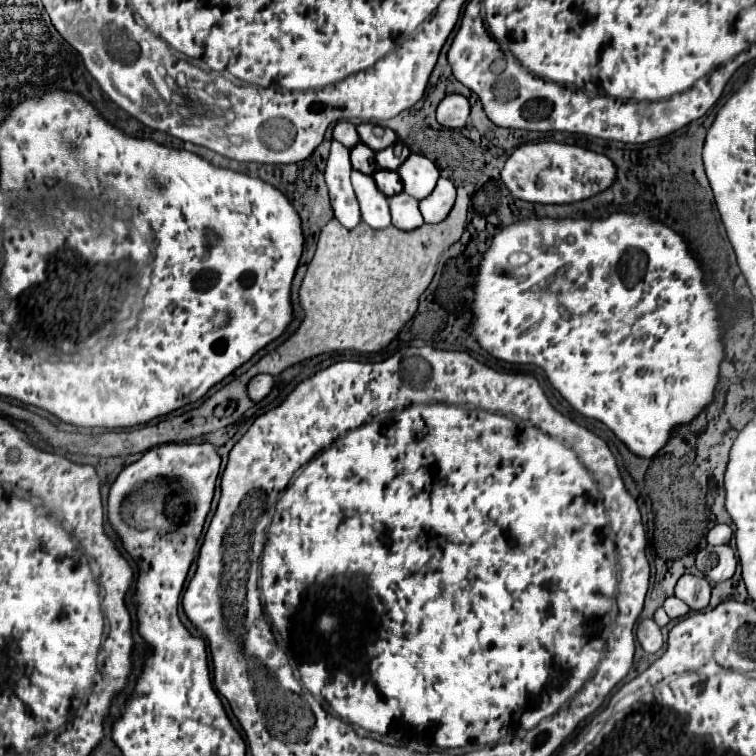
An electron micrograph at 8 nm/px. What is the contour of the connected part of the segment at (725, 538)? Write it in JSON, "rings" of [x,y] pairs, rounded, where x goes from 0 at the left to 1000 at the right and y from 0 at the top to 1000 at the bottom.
{"rings":[[[946,694],[935,705],[935,718],[938,721],[959,721],[967,716],[967,710],[970,710],[970,702],[964,694]]]}

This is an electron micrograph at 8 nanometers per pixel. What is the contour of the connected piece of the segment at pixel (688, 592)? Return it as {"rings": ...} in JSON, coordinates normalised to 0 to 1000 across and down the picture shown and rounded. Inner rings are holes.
{"rings":[[[903,761],[896,769],[893,787],[906,795],[917,808],[927,808],[938,800],[940,790],[940,774],[933,763],[919,763],[919,761]]]}

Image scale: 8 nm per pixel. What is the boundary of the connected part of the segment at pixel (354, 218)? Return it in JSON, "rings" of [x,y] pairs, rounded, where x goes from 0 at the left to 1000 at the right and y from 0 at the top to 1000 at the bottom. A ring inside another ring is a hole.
{"rings":[[[446,187],[438,192],[438,202],[433,210],[433,224],[430,224],[430,239],[435,247],[435,261],[438,271],[443,279],[443,287],[459,300],[467,303],[475,292],[475,271],[464,247],[464,210],[462,210],[462,197]]]}

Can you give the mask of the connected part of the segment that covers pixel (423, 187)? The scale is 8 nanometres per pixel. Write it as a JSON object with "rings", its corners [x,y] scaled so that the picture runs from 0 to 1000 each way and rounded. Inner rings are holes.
{"rings":[[[544,202],[538,213],[525,224],[525,229],[530,234],[530,242],[536,242],[533,253],[554,266],[575,250],[575,242],[581,237],[581,224],[575,221],[575,216],[552,202]]]}

